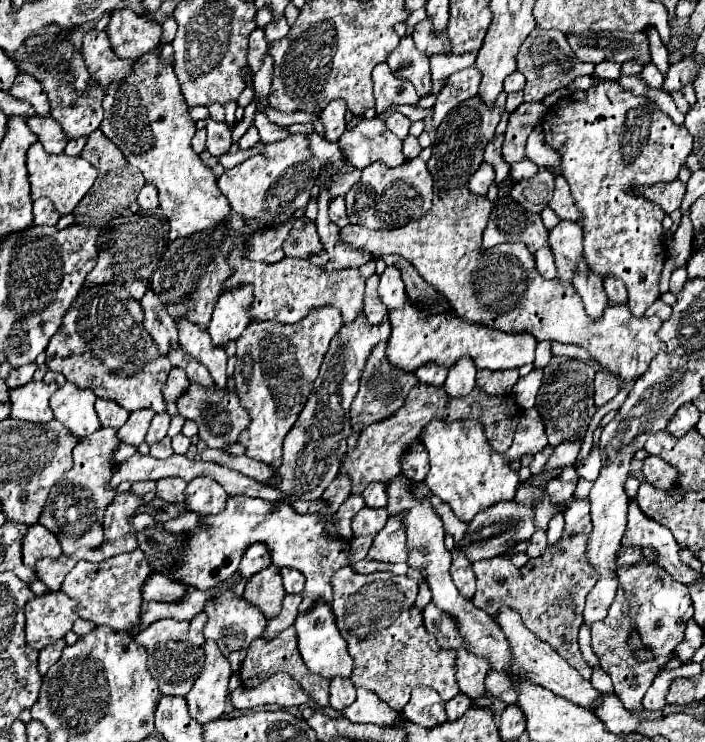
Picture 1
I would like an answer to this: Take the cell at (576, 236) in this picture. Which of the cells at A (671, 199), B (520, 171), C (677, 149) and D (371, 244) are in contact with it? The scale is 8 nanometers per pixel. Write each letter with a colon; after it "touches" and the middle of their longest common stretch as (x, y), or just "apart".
A: apart
B: apart
C: touches (583, 240)
D: touches (563, 280)

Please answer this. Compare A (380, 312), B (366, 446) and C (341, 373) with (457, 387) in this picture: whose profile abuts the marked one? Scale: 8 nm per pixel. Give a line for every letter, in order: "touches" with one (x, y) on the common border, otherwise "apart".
A: apart
B: touches (448, 393)
C: apart

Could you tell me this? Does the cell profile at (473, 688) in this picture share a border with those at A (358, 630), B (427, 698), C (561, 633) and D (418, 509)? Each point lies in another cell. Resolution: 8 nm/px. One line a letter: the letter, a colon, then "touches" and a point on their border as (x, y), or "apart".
A: touches (456, 671)
B: apart
C: apart
D: touches (481, 656)

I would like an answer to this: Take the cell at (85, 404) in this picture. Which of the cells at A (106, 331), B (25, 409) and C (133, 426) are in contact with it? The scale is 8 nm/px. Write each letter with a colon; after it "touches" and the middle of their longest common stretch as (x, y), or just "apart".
A: touches (83, 387)
B: touches (49, 403)
C: apart

